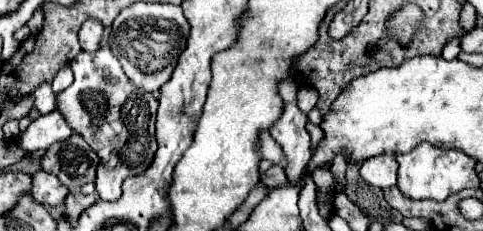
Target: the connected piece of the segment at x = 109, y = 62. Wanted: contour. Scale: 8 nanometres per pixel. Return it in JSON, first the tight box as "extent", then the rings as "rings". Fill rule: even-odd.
{"extent":[56,44,158,200],"rings":[[[106,44],[96,52],[80,52],[70,66],[74,84],[58,94],[56,106],[70,122],[72,130],[78,132],[100,158],[96,172],[98,196],[102,200],[118,200],[122,196],[122,182],[128,176],[142,174],[154,160],[158,148],[154,126],[158,100],[128,82],[120,62]]]}

